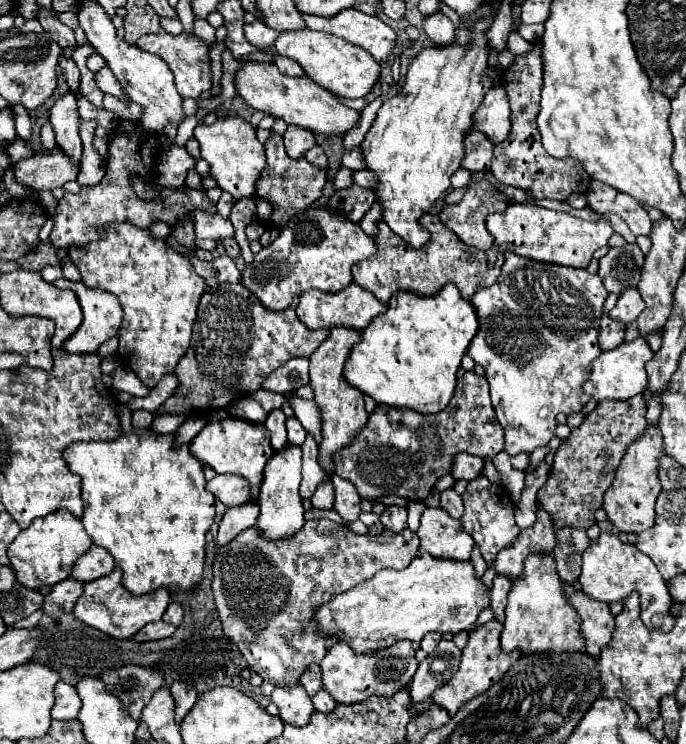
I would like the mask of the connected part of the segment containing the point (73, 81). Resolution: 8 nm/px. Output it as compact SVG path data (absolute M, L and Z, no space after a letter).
M59 58L59 66L61 66L61 70L63 70L63 76L65 76L65 80L67 80L67 84L69 84L69 90L73 90L75 94L79 94L79 82L81 82L81 78L79 78L79 68L77 68L77 64L71 60L71 58Z

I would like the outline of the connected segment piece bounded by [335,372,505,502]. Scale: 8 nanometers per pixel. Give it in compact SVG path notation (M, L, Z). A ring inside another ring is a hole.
M465 372L465 376L457 382L449 406L437 414L423 416L413 410L377 406L357 440L335 454L335 466L341 478L353 482L363 500L375 502L377 498L393 494L409 502L423 502L431 494L435 482L451 472L457 454L467 452L481 458L493 458L503 450L503 444L503 428L497 422L489 398L487 380L477 376L475 372ZM397 428L415 430L415 436L407 450L395 448L389 442L389 434Z

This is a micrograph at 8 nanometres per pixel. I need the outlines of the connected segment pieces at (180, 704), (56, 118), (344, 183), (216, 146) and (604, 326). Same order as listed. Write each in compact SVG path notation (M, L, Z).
M175 682L171 686L171 696L175 700L175 722L179 724L185 718L185 714L193 708L197 700L197 692L189 688L185 682Z
M69 92L63 98L55 102L51 108L51 124L55 130L55 140L57 146L63 150L65 156L71 158L71 162L81 162L81 152L83 144L79 138L79 116L77 116L77 104L75 104L75 94Z
M339 168L339 170L333 174L333 178L331 178L333 188L347 188L347 186L351 186L351 184L353 184L353 182L351 182L351 172L353 172L353 170L349 170L349 168Z
M227 116L225 120L215 120L215 124L199 124L195 128L195 138L201 144L201 158L209 162L211 178L217 180L221 190L227 190L235 200L255 194L255 184L265 168L265 148L255 136L255 128L243 118Z
M607 314L601 316L601 328L599 328L599 348L603 352L617 348L623 342L625 326L621 322L613 322Z

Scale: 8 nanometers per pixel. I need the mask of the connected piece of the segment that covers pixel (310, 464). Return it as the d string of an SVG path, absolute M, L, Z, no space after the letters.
M307 436L301 450L303 450L303 482L301 482L299 494L303 500L309 500L313 496L317 484L323 482L329 474L325 470L321 470L319 462L317 462L317 444L311 436Z

